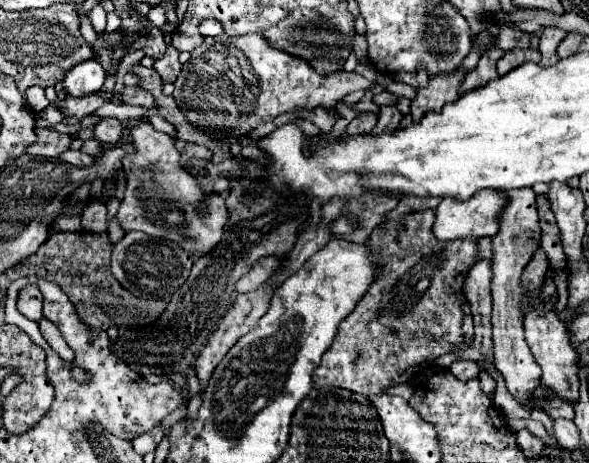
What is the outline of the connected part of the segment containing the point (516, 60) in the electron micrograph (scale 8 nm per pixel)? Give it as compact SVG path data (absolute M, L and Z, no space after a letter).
M513 49L509 53L505 53L499 61L497 61L497 73L499 75L505 75L507 71L531 61L531 63L539 63L541 59L541 53L535 51L535 49Z

